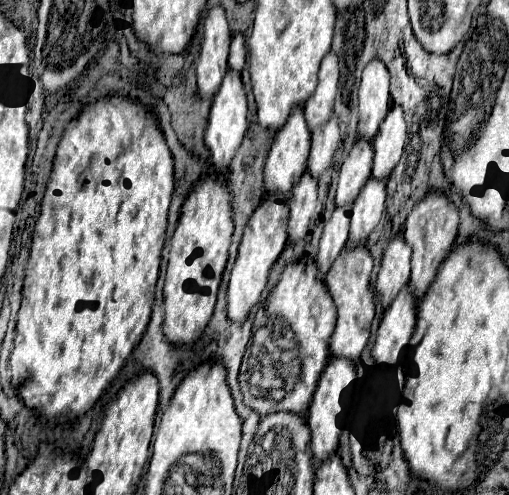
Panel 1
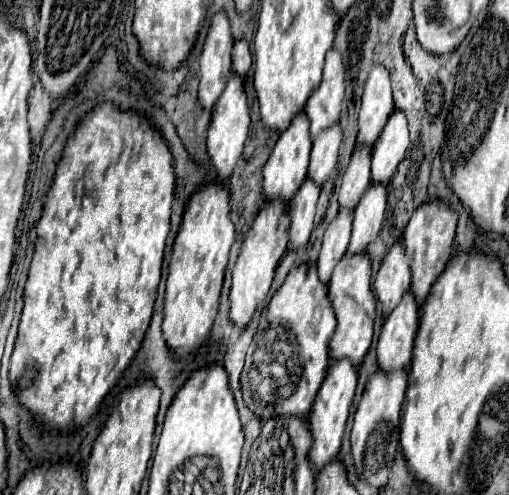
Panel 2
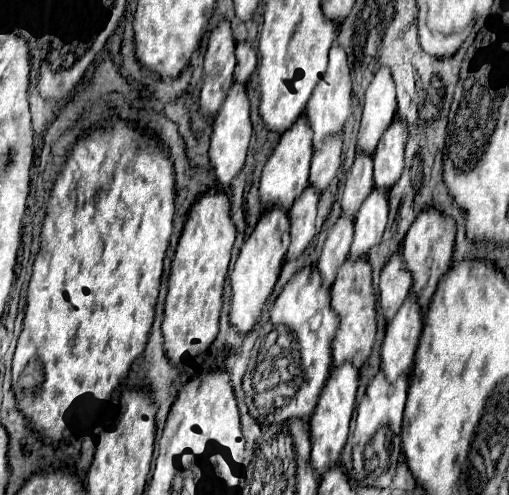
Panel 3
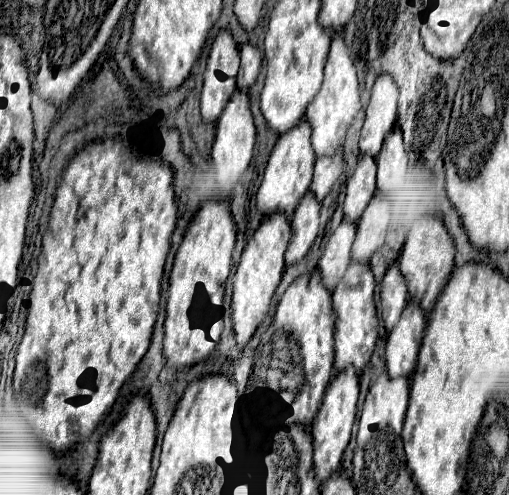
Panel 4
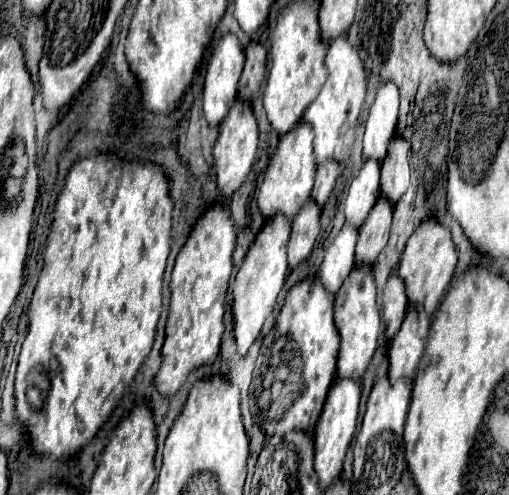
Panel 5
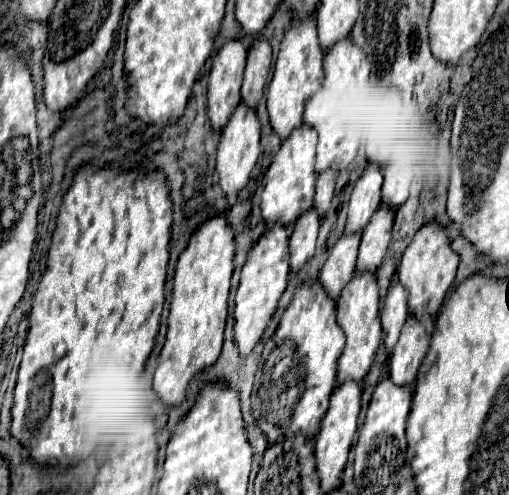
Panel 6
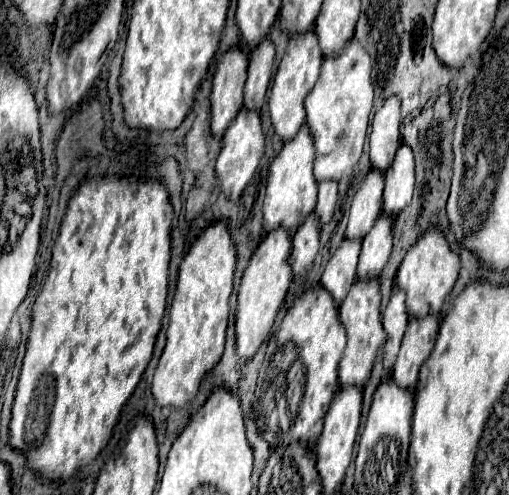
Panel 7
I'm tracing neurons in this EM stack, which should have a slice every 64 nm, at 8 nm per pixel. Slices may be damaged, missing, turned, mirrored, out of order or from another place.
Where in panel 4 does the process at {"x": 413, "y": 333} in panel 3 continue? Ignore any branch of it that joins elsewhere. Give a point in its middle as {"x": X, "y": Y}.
{"x": 402, "y": 346}

